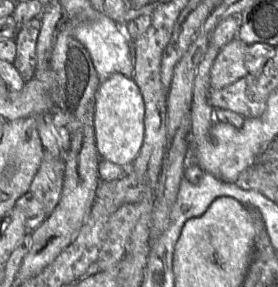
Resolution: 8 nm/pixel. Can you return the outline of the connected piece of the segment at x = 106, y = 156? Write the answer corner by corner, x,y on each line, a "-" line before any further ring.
115,73
100,83
96,93
94,114
95,144
101,160
130,167
142,146
145,106
133,78

